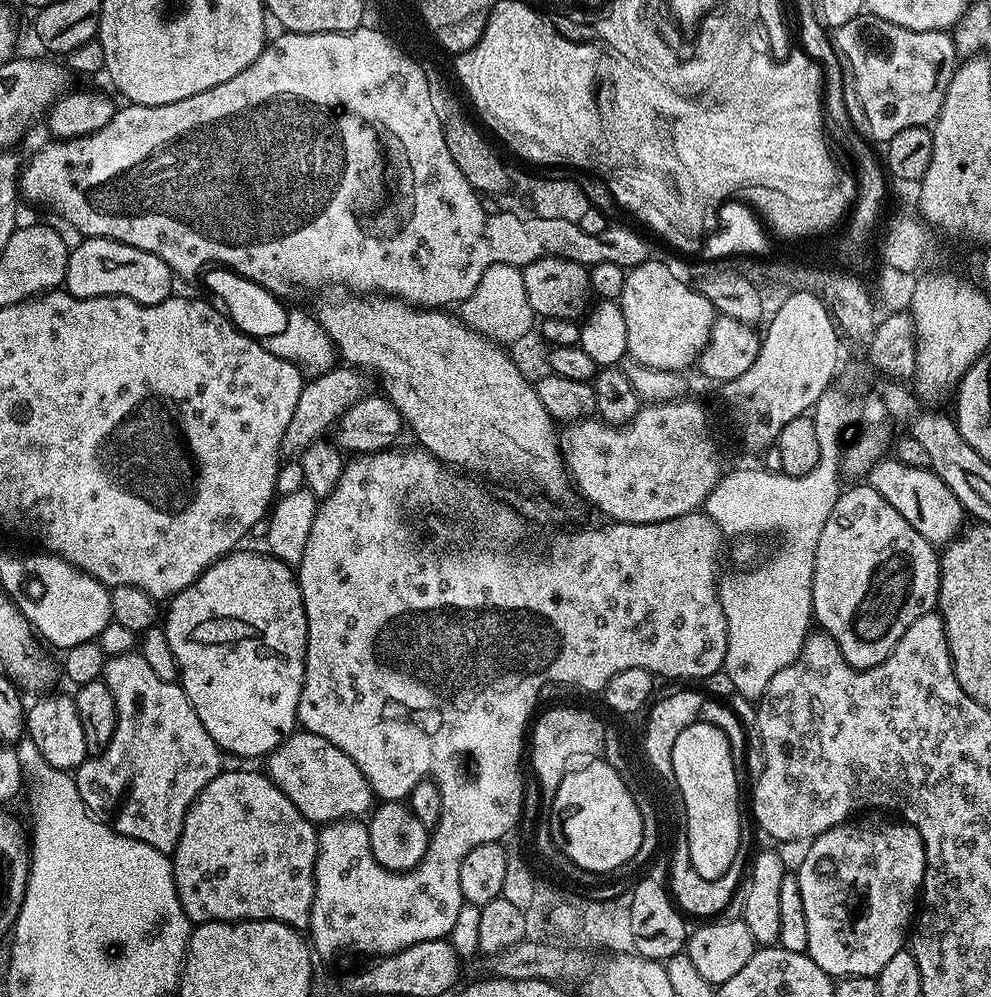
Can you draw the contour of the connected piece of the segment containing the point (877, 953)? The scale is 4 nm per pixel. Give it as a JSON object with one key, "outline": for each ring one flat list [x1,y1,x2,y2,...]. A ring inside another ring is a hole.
{"outline":[[870,815,874,816,862,817,860,824,852,824,853,822,838,824,816,837,815,840,807,845,808,853,805,854,804,861,800,864,800,872,797,871,795,873,798,886,802,890,802,906,806,910,807,929,810,933,807,950,808,957,818,966,822,966,822,970,827,976,833,978,841,976,879,976,882,966,886,966,886,962,890,962,890,958,894,958,894,954,898,954,905,947,906,937,913,927,914,917,918,912,918,893,924,887,926,854,924,853,924,843,916,827,907,822,895,824,892,820,884,820,880,824,879,818,876,817,879,815]]}

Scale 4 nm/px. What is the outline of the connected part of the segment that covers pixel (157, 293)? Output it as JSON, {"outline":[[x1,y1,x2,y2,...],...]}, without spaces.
{"outline":[[89,236,68,253,66,278,63,287,72,296,125,296,139,304,160,304,173,295,174,273,170,265,162,262,146,250,138,250,120,240,107,240,101,236]]}

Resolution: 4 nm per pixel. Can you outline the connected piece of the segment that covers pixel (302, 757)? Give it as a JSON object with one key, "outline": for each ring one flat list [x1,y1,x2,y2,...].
{"outline":[[303,730,293,732,268,752,266,761,268,779,273,780,278,790,298,806,300,813,317,826,329,824,331,820,363,817,363,812,373,807,374,793,362,770,358,770,338,746,326,742,326,738,318,738,318,734]]}

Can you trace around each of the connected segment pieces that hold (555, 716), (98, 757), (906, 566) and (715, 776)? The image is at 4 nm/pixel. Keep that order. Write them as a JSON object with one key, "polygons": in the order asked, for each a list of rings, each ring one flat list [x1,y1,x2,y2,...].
{"polygons":[[[548,708,542,712,535,717,530,728,530,756,532,752,532,772,536,775,536,784,544,800,551,802,573,762,581,758,596,758,603,753,606,724,584,708]],[[131,650,116,655,109,655,104,661,102,679,116,703,116,729,114,730,114,738,108,743,108,747,103,752,93,755,84,761,82,767,75,769,74,779,78,786,78,794,82,794,82,802,86,805,88,811,93,816,103,820,105,824,109,824,118,834,129,836,138,842,146,842,150,846,157,848,158,851,170,854,176,849,176,842,184,825,185,812,192,805,196,795,215,776,219,776,222,771,222,749,214,742,214,738,210,738,210,734,206,730,206,726,202,726,198,714,194,714,194,706,186,698,184,689,180,687,179,683,158,678,158,674,154,674,154,670,150,670,149,664,146,663,146,658,142,658,139,651]],[[856,482,853,488,844,488,841,491,840,496,836,499,836,505,834,506,834,510,831,514,826,518,826,526,822,526,822,534,818,534,818,546,816,547,816,557,814,558,814,578,812,579,812,611,814,613,814,620,817,625,823,631,827,632,828,635,834,638,834,642,838,647,842,650,842,654,846,658,846,662,851,668,859,668,861,670,865,668,873,668,874,666,878,666,884,659,889,656,890,653,894,650,894,646,896,643,904,637,906,634,906,630,908,629,913,622,915,622,918,618,922,618,923,616,929,615,937,607,938,601,940,599,940,556,938,555,937,549,933,546,930,541,927,541,926,538,922,537,921,534,918,534,916,530,908,522,906,522,905,518,899,514,898,510,894,510,893,506,890,506,890,502,886,500,882,496,882,494,878,493,877,490,871,487,868,482]],[[699,719,695,724,686,726,682,734,674,742,674,754,672,755,671,779,676,779,680,787,679,799,684,801,685,814,683,824,688,827,688,857,707,880,717,880,730,870,730,866,737,863,736,855,740,852,740,784,741,777,734,770,734,758,730,754,730,742,726,742,726,734,718,730,718,726,710,726,705,720]]]}

